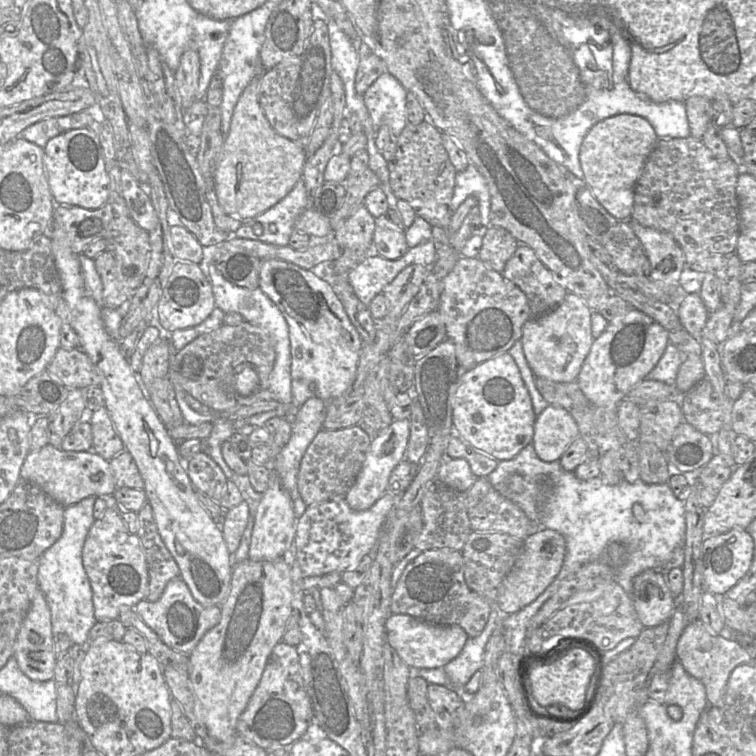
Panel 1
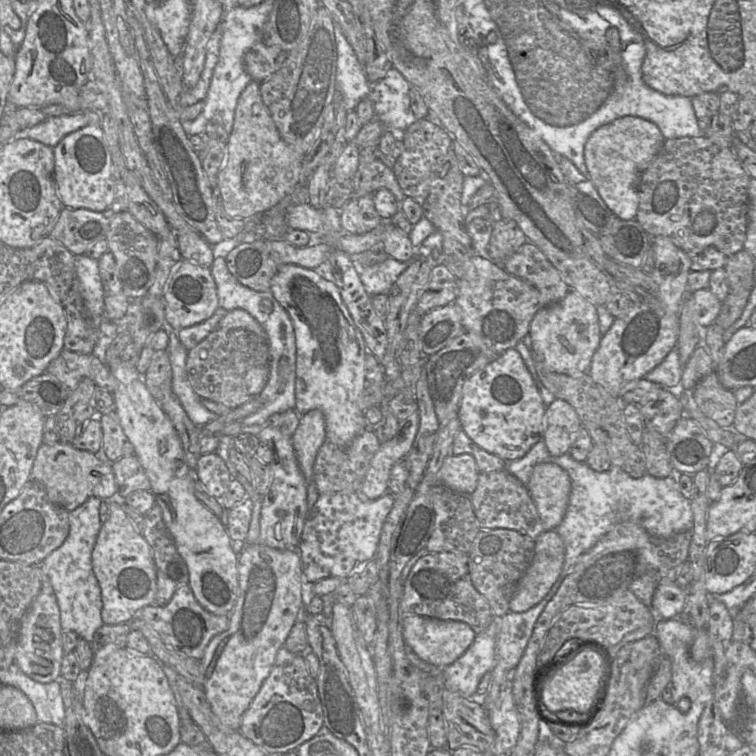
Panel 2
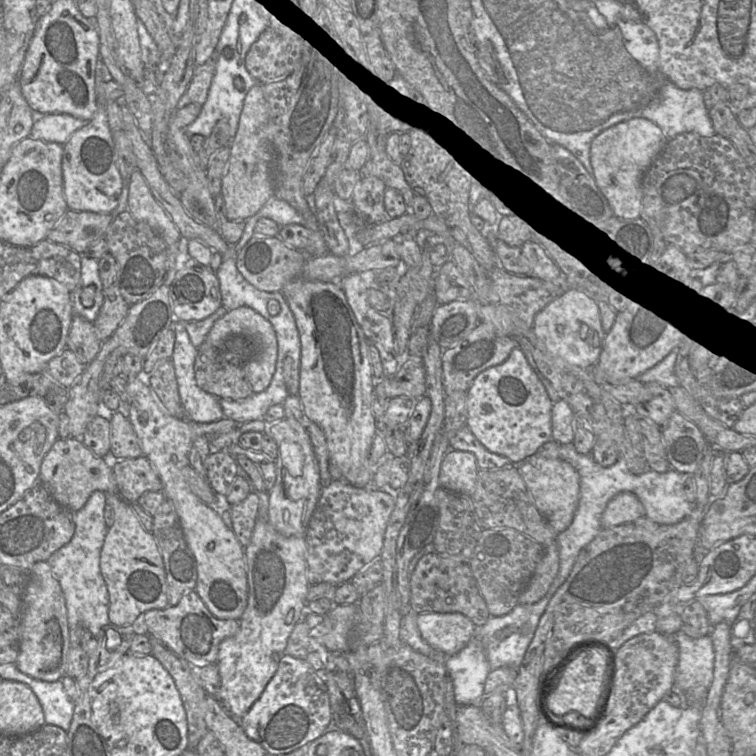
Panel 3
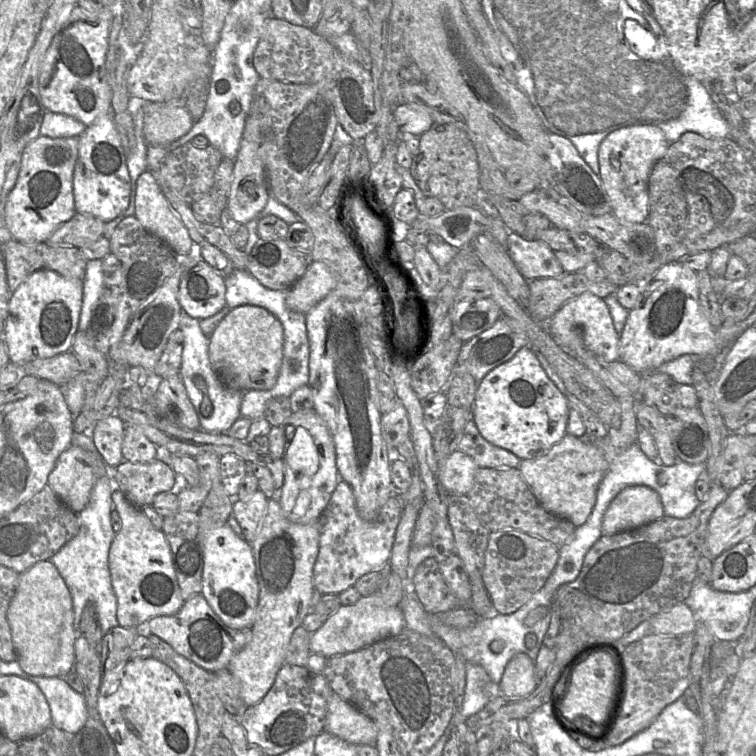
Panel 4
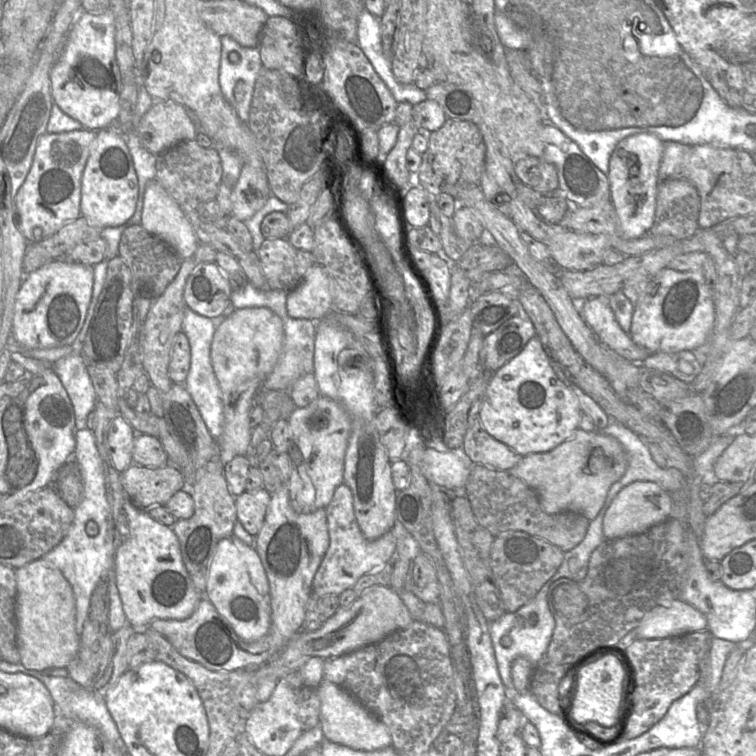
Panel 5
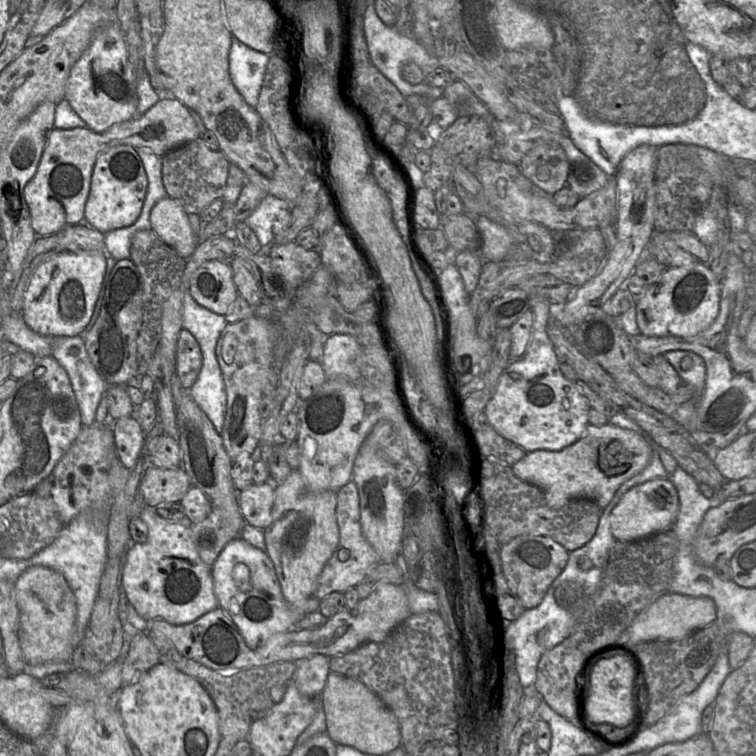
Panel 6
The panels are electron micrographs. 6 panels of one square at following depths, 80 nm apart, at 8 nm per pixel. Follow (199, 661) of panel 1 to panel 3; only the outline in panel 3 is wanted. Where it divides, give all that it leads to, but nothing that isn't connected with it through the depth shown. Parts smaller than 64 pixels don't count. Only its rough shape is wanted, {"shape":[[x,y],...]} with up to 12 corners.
{"shape":[[256,520],[247,605],[220,643],[235,719],[276,673],[310,584],[304,536]]}

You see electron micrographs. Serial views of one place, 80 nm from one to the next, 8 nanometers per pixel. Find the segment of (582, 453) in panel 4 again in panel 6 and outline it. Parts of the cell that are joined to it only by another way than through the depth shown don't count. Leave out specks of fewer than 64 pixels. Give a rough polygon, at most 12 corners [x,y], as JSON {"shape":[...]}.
{"shape":[[588,425],[560,451],[511,467],[560,509],[604,509],[649,464],[647,434]]}

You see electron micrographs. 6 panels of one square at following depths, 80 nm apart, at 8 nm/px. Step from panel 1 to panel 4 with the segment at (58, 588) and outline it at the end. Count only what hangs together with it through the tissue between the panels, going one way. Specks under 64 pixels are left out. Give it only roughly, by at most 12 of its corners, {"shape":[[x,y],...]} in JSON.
{"shape":[[111,473],[50,558],[70,591],[74,630],[92,603],[103,635],[118,626],[108,566]]}

